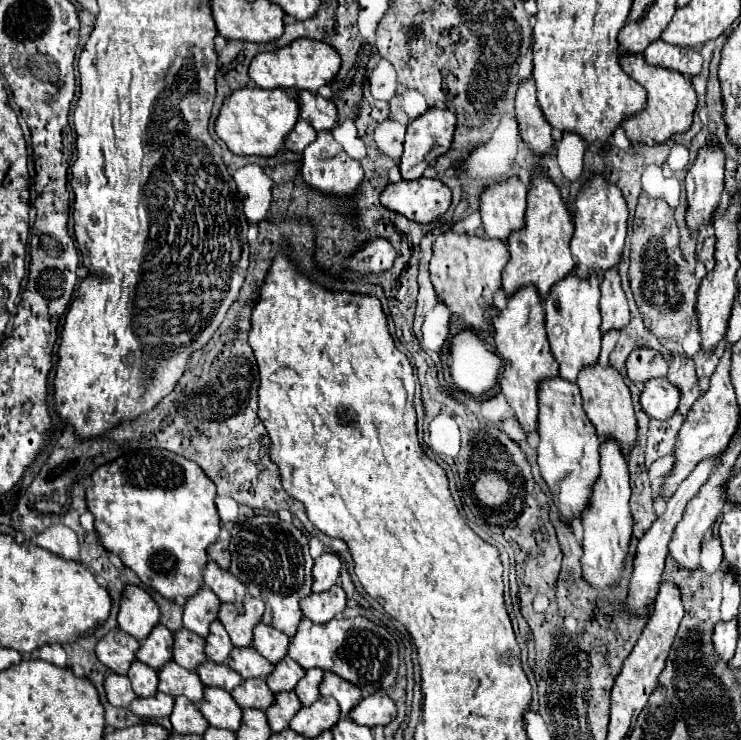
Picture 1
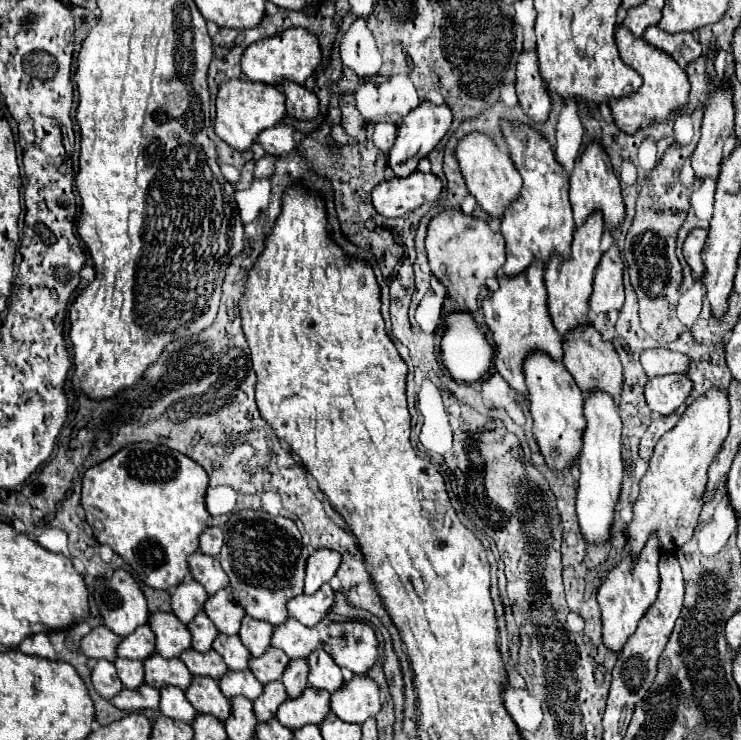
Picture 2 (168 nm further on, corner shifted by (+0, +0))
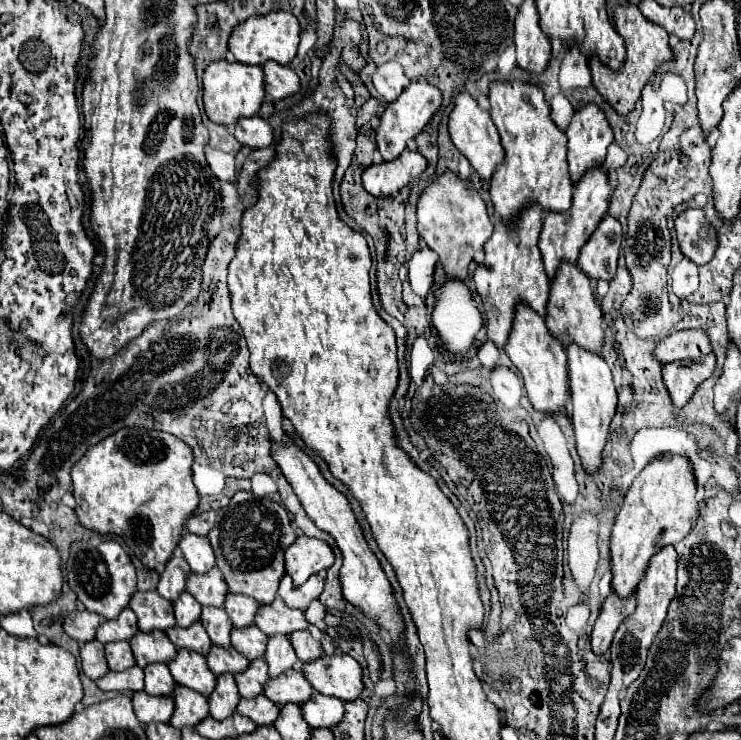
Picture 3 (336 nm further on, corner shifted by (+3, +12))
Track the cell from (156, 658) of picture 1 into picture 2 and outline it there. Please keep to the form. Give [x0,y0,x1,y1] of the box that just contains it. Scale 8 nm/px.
[116,624,154,660]

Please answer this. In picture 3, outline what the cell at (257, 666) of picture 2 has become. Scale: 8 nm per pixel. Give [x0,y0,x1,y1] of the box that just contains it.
[231,624,267,660]

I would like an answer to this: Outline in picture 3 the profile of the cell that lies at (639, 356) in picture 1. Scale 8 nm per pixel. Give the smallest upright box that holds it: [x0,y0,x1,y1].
[651,330,711,362]

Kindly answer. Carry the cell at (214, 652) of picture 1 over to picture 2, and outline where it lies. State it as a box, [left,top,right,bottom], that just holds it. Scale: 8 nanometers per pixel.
[188,612,218,652]

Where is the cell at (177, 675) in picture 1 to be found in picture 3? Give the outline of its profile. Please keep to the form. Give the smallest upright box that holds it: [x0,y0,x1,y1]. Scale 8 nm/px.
[129,630,177,668]

